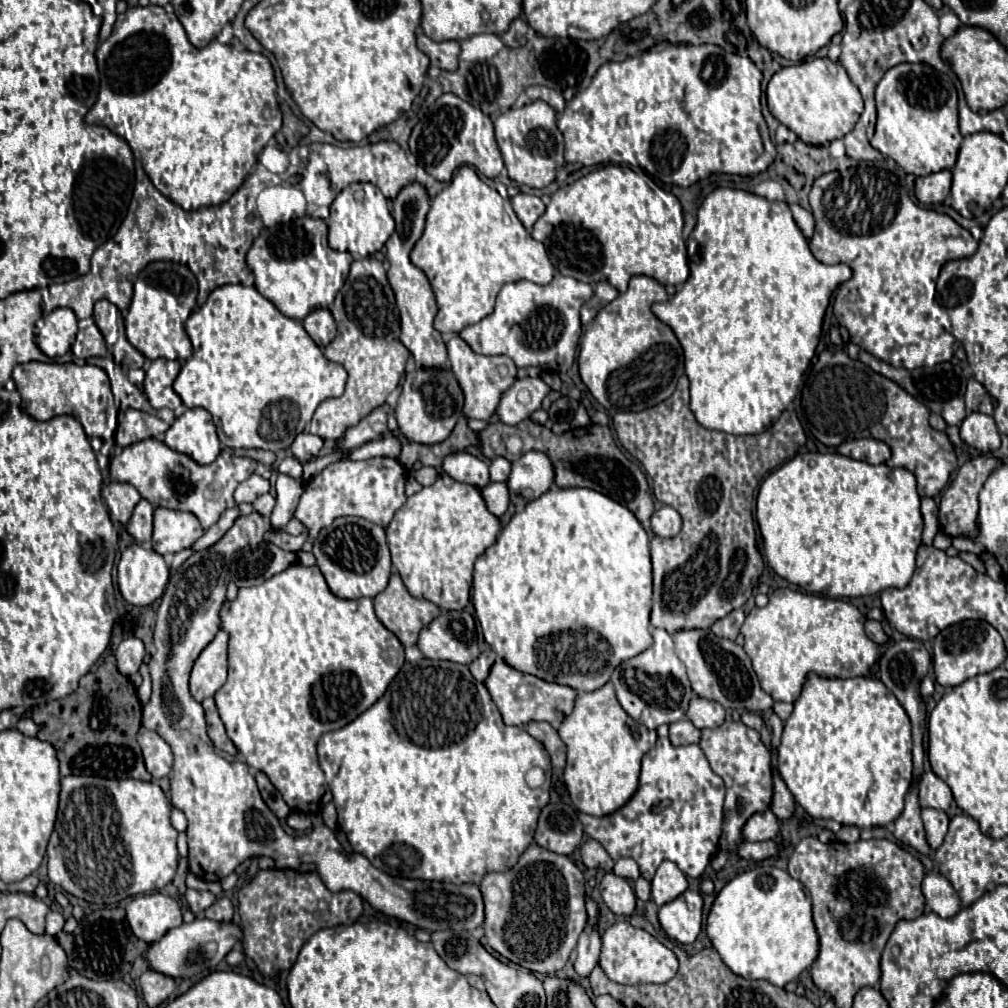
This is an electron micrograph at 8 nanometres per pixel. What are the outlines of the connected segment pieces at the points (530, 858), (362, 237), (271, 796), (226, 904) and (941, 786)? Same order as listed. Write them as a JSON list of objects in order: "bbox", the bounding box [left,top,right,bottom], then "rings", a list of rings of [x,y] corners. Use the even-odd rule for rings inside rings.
[{"bbox":[480,843,588,975],"rings":[[[532,843],[520,855],[518,863],[512,869],[502,873],[486,873],[484,879],[480,881],[480,887],[482,887],[484,911],[486,911],[484,931],[486,931],[488,945],[494,951],[504,955],[512,963],[518,963],[530,971],[538,971],[544,975],[554,975],[558,969],[564,967],[588,920],[586,907],[584,907],[586,879],[570,857],[552,853]]]},{"bbox":[326,183,394,257],"rings":[[[352,183],[344,187],[332,201],[330,217],[326,223],[328,223],[328,241],[332,249],[358,253],[362,257],[380,251],[386,239],[394,233],[394,219],[388,209],[388,199],[372,183]]]},{"bbox":[256,773,290,819],"rings":[[[256,773],[256,783],[258,783],[258,789],[260,789],[260,795],[264,799],[264,803],[272,809],[272,813],[278,817],[278,819],[286,819],[290,809],[286,805],[286,801],[282,799],[280,791],[270,783],[270,779],[264,775],[264,773]]]},{"bbox":[206,897,234,921],"rings":[[[218,897],[214,901],[214,905],[210,905],[210,909],[206,909],[206,917],[214,919],[214,921],[230,921],[232,913],[234,913],[234,907],[228,897]]]},{"bbox":[918,769,952,811],"rings":[[[926,769],[918,783],[918,803],[920,807],[934,807],[946,811],[952,803],[952,791],[940,777]]]}]

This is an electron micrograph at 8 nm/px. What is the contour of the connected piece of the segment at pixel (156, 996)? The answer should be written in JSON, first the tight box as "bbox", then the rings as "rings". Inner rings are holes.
{"bbox":[140,969,174,1007],"rings":[[[146,969],[140,975],[140,987],[142,987],[146,1003],[150,1007],[156,1007],[162,1001],[166,1001],[170,997],[170,993],[174,991],[174,979],[164,973],[158,973],[154,969]]]}

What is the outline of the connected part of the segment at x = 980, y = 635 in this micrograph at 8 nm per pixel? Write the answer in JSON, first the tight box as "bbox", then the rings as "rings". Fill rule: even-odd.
{"bbox":[932,621,1006,687],"rings":[[[962,621],[942,629],[932,645],[934,677],[942,687],[956,687],[970,677],[988,673],[1000,667],[1006,659],[1006,649],[1000,633],[986,621]]]}

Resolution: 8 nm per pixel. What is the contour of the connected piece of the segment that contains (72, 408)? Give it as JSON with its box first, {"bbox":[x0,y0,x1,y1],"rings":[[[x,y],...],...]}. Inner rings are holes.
{"bbox":[12,361,118,440],"rings":[[[30,361],[24,365],[16,365],[12,371],[12,379],[18,387],[18,393],[22,395],[22,403],[28,415],[32,415],[38,421],[48,421],[56,415],[72,415],[78,419],[86,431],[86,435],[98,437],[103,440],[112,439],[117,429],[118,408],[114,404],[114,397],[110,387],[108,375],[96,367],[96,365],[82,365],[78,367],[76,363],[40,363],[40,361]]]}

